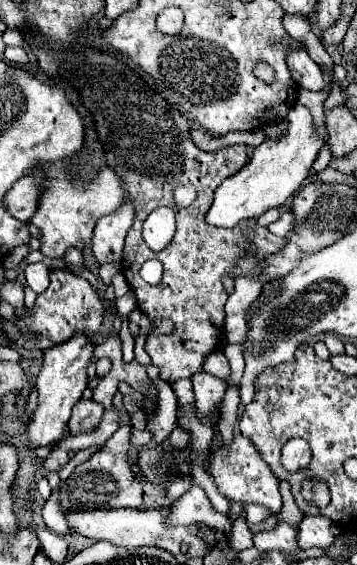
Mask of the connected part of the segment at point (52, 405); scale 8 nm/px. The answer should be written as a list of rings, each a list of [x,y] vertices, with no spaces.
[[[82,333],[74,335],[66,343],[60,343],[48,351],[44,351],[44,361],[42,361],[42,371],[36,379],[36,389],[40,393],[38,397],[38,407],[34,411],[32,421],[28,423],[26,429],[26,449],[30,455],[34,455],[34,447],[38,445],[50,445],[58,443],[66,435],[66,425],[72,415],[72,407],[80,401],[82,391],[86,389],[88,377],[86,377],[86,363],[92,357],[94,345],[90,339]]]

